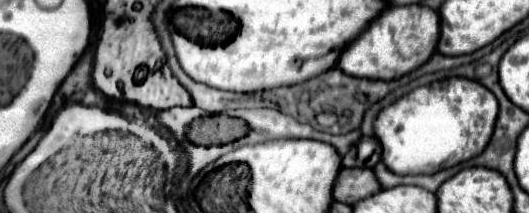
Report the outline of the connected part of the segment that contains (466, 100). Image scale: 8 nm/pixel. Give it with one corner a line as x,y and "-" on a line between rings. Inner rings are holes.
451,77
419,87
375,119
375,137
383,147
383,163
397,175
429,175
477,157
489,143
499,103
487,87
465,77

